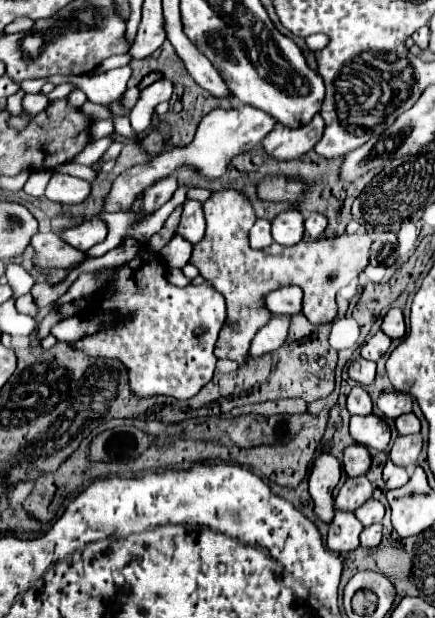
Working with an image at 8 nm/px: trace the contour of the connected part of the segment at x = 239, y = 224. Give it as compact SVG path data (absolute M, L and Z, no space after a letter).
M234 189L214 191L204 203L206 227L204 239L194 245L190 263L200 269L200 275L224 295L228 305L226 325L220 329L214 355L218 359L230 359L246 363L250 359L250 343L258 329L270 321L272 313L266 311L264 297L280 285L298 285L304 291L304 315L320 325L330 323L336 317L336 293L340 287L356 279L368 265L372 239L366 233L342 233L338 237L322 237L318 241L300 241L296 245L270 245L268 249L254 251L248 243L248 231L256 221L248 199Z

